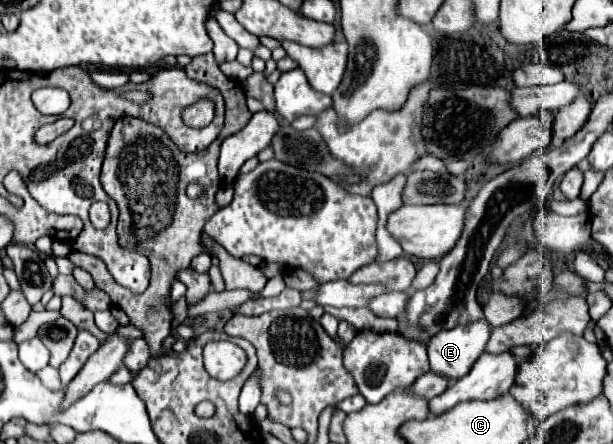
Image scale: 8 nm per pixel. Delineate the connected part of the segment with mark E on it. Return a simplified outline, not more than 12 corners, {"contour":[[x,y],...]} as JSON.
{"contour":[[486,319],[440,331],[430,369],[464,377],[484,353]]}

